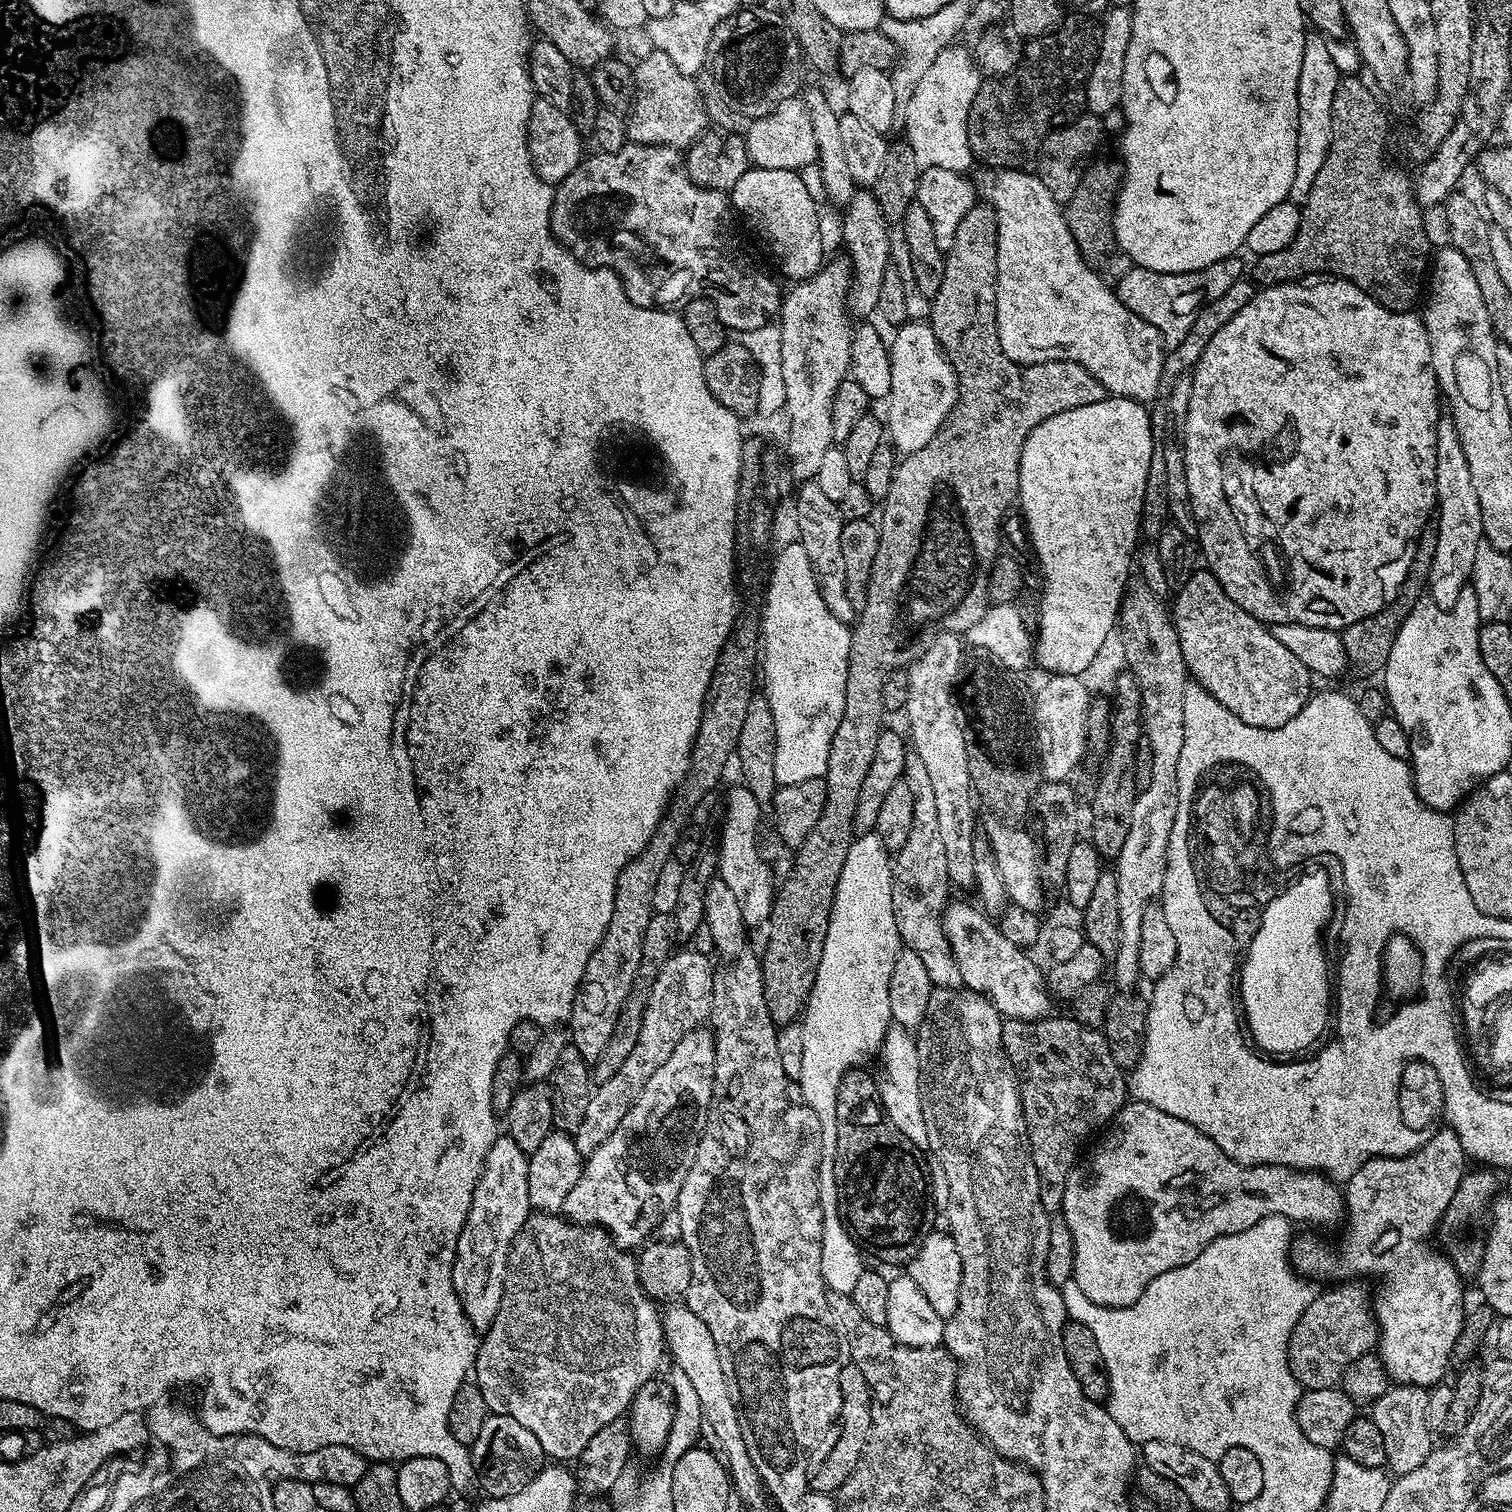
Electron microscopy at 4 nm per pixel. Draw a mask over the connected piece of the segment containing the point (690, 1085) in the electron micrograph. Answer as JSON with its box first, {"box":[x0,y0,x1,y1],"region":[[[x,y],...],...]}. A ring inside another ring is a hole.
{"box":[562,1027,716,1250],"region":[[[707,1027],[695,1028],[680,1039],[670,1058],[650,1074],[646,1086],[642,1086],[622,1122],[618,1122],[614,1134],[610,1134],[610,1138],[606,1138],[606,1142],[585,1159],[578,1186],[570,1190],[562,1209],[567,1219],[574,1224],[603,1228],[625,1250],[639,1249],[653,1235],[661,1217],[675,1209],[682,1182],[686,1182],[686,1174],[694,1162],[698,1142],[708,1121],[708,1107],[712,1104],[715,1061],[716,1037]]]}

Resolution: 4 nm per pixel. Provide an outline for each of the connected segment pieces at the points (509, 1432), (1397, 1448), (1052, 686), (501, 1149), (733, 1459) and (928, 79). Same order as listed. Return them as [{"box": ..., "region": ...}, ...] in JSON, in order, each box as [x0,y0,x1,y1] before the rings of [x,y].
[{"box":[470,1414,546,1498],"region":[[[489,1414],[486,1422],[482,1422],[478,1438],[470,1445],[470,1451],[479,1487],[482,1492],[484,1488],[483,1495],[488,1498],[518,1494],[518,1490],[529,1484],[546,1464],[538,1438],[534,1438],[534,1434],[530,1434],[522,1422],[514,1422],[514,1418],[509,1416]]]},{"box":[1370,1384,1434,1476],"region":[[[1396,1384],[1389,1387],[1382,1398],[1378,1398],[1370,1406],[1370,1419],[1382,1434],[1382,1442],[1386,1445],[1387,1467],[1396,1476],[1404,1476],[1410,1470],[1422,1466],[1434,1447],[1434,1430],[1426,1426],[1426,1402],[1429,1389],[1419,1388],[1413,1384]]]},{"box":[1032,676,1088,781],"region":[[[1080,676],[1047,677],[1048,681],[1034,692],[1032,723],[1034,743],[1040,757],[1040,774],[1044,780],[1067,781],[1080,764],[1088,740],[1088,688]]]},{"box":[452,1135,532,1334],"region":[[[497,1135],[484,1159],[484,1169],[481,1170],[478,1182],[472,1191],[470,1210],[466,1214],[466,1222],[462,1226],[456,1243],[456,1257],[452,1263],[454,1290],[462,1302],[462,1310],[466,1314],[466,1318],[480,1334],[487,1332],[489,1326],[494,1322],[494,1314],[498,1312],[498,1306],[502,1302],[506,1266],[510,1246],[514,1242],[514,1234],[522,1228],[526,1218],[530,1215],[532,1204],[528,1190],[528,1158],[529,1153],[522,1151],[518,1142],[514,1142],[511,1136]]]},{"box":[662,1302,766,1508],"region":[[[672,1302],[667,1306],[669,1308],[665,1307],[662,1312],[667,1355],[680,1367],[679,1375],[684,1376],[690,1382],[690,1386],[694,1386],[694,1394],[698,1394],[704,1424],[707,1431],[709,1428],[713,1438],[716,1439],[715,1447],[722,1453],[735,1495],[737,1497],[740,1495],[740,1500],[746,1507],[760,1508],[764,1500],[766,1501],[766,1489],[764,1483],[760,1481],[754,1462],[750,1462],[750,1450],[746,1450],[738,1401],[726,1382],[726,1374],[722,1374],[718,1346],[714,1338],[710,1338],[710,1330],[706,1330],[706,1322],[702,1322],[702,1318],[698,1318],[698,1314],[694,1314],[694,1310],[690,1310],[687,1303]]]},{"box":[902,44,982,173],"region":[[[962,44],[942,50],[933,65],[914,88],[902,112],[906,122],[905,141],[914,152],[920,168],[954,170],[967,173],[974,157],[969,146],[968,120],[970,106],[982,83],[982,76],[969,52]]]}]

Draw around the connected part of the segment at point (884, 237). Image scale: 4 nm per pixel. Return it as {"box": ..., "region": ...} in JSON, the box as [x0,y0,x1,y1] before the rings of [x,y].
{"box":[843,190,890,320],"region":[[[857,190],[850,202],[843,205],[844,212],[844,248],[846,259],[852,270],[849,280],[845,307],[849,315],[856,320],[866,320],[876,313],[879,291],[882,290],[882,274],[890,267],[890,225],[878,206],[875,191]]]}

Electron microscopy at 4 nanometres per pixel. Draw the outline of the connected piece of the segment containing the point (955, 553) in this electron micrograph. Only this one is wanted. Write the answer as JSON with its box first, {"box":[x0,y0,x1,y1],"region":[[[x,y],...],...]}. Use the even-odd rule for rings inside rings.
{"box":[760,202,1106,1026],"region":[[[978,202],[970,214],[962,218],[958,234],[954,234],[954,246],[950,246],[944,257],[942,286],[938,286],[938,294],[930,300],[932,329],[958,378],[956,405],[927,446],[914,450],[914,454],[903,457],[897,463],[894,482],[890,482],[890,494],[886,494],[882,502],[881,508],[884,509],[878,519],[878,555],[874,557],[874,570],[870,570],[866,610],[859,612],[850,628],[852,641],[844,687],[846,702],[842,722],[838,722],[838,730],[834,730],[834,738],[830,742],[828,769],[823,776],[828,784],[826,802],[818,822],[814,822],[814,830],[810,830],[800,847],[795,849],[792,869],[781,884],[779,881],[772,898],[772,913],[768,915],[766,925],[768,941],[764,944],[760,969],[766,1006],[777,1026],[801,1019],[818,974],[818,962],[822,962],[822,946],[826,942],[838,878],[854,839],[854,806],[858,806],[858,794],[862,791],[866,770],[870,770],[874,746],[878,746],[878,738],[885,727],[883,679],[890,674],[890,670],[907,669],[937,636],[965,634],[986,614],[990,605],[990,570],[1002,552],[1004,516],[1017,503],[1020,495],[1018,470],[1022,446],[1030,430],[1046,418],[1054,418],[1054,414],[1078,410],[1078,406],[1091,406],[1093,402],[1102,402],[1106,398],[1102,382],[1098,382],[1098,378],[1094,378],[1094,374],[1078,362],[1051,360],[1045,364],[1019,364],[1006,358],[996,325],[997,278],[996,215],[987,203]]]}

